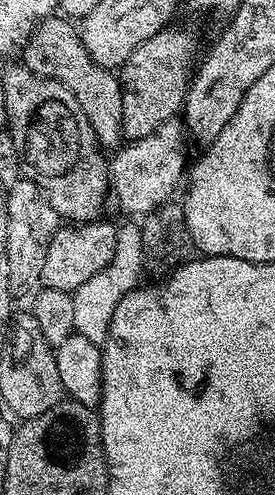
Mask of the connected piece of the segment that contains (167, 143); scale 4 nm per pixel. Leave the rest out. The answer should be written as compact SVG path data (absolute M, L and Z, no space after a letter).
M179 118L167 119L162 125L158 125L156 131L150 132L146 137L133 139L127 145L121 146L115 152L116 156L110 159L110 195L128 217L143 217L150 214L157 207L161 207L173 198L176 186L181 186L186 175L186 163L184 167L184 139L186 140L186 128Z

